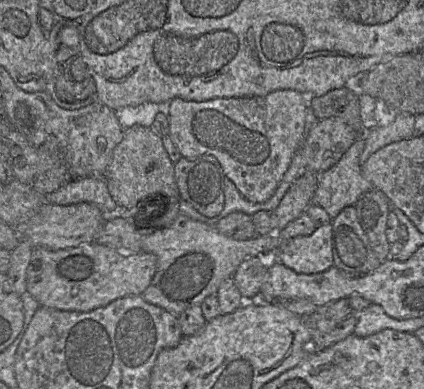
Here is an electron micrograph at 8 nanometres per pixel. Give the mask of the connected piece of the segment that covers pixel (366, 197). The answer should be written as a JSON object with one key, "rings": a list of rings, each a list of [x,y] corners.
{"rings":[[[371,188],[354,204],[359,224],[381,262],[389,258],[390,244],[386,238],[390,202],[378,189]]]}

